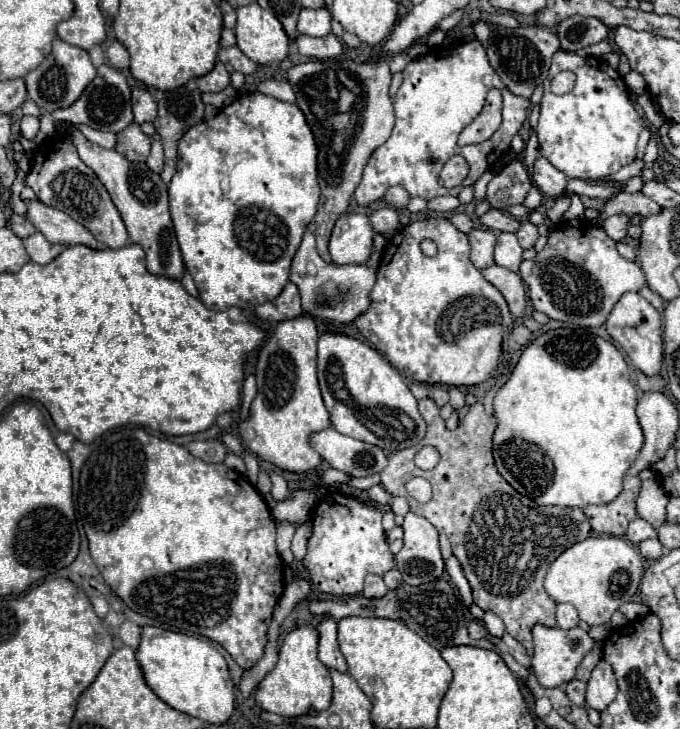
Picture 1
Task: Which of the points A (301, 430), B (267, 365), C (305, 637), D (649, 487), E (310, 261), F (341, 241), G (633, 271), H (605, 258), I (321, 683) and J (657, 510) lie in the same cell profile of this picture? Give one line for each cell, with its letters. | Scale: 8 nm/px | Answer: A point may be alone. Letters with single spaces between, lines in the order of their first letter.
A B
C I
D J
E
F
G H

